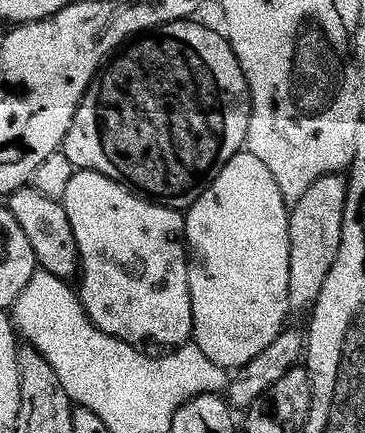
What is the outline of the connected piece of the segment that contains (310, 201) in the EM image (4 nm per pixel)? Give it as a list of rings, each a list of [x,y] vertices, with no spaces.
[[[331,174],[316,178],[300,198],[293,201],[288,212],[288,305],[291,309],[313,309],[316,298],[320,294],[320,286],[324,286],[324,278],[328,278],[328,270],[332,270],[332,262],[338,253],[342,237],[342,219],[346,205],[346,176]]]

